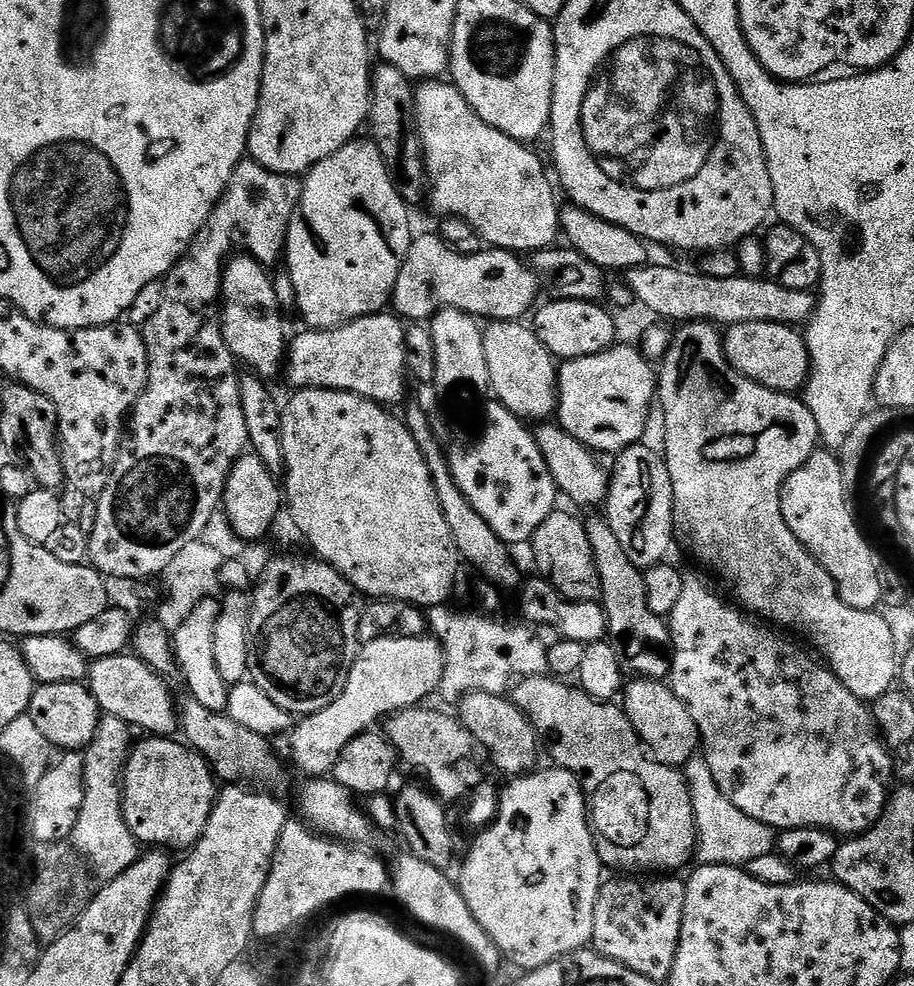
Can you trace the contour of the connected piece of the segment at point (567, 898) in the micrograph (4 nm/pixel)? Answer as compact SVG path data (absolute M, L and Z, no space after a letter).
M547 767L507 781L508 789L500 792L496 819L475 833L476 841L469 846L468 857L460 868L460 880L458 876L458 887L466 906L470 906L470 914L520 970L541 968L567 952L591 945L594 906L602 883L602 865L596 837L592 835L586 789L580 777L570 770Z

